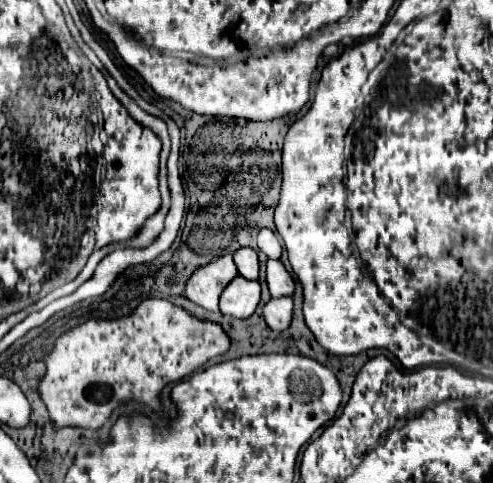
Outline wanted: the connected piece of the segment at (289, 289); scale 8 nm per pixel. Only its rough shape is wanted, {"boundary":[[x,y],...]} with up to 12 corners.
{"boundary":[[267,260],[273,298],[291,296],[295,282],[279,260]]}

